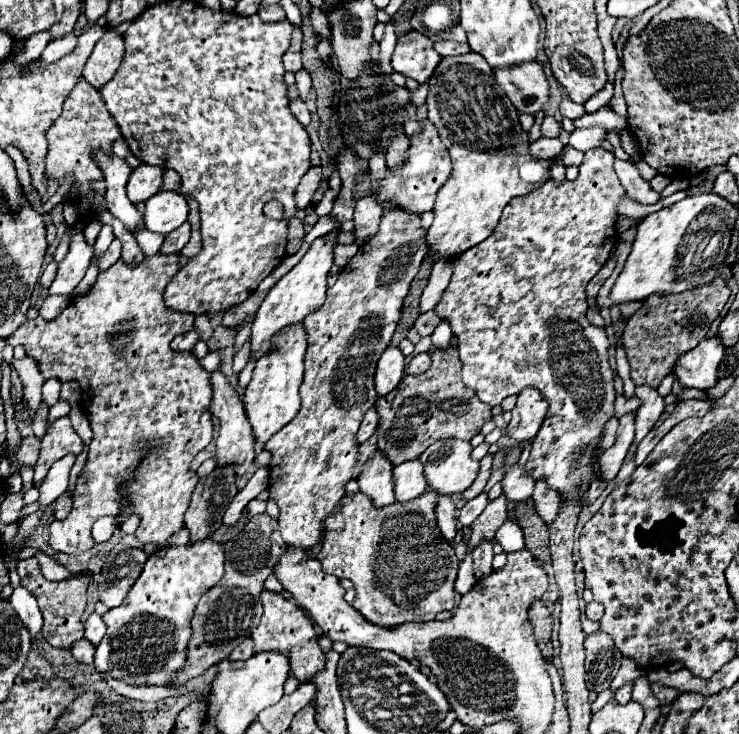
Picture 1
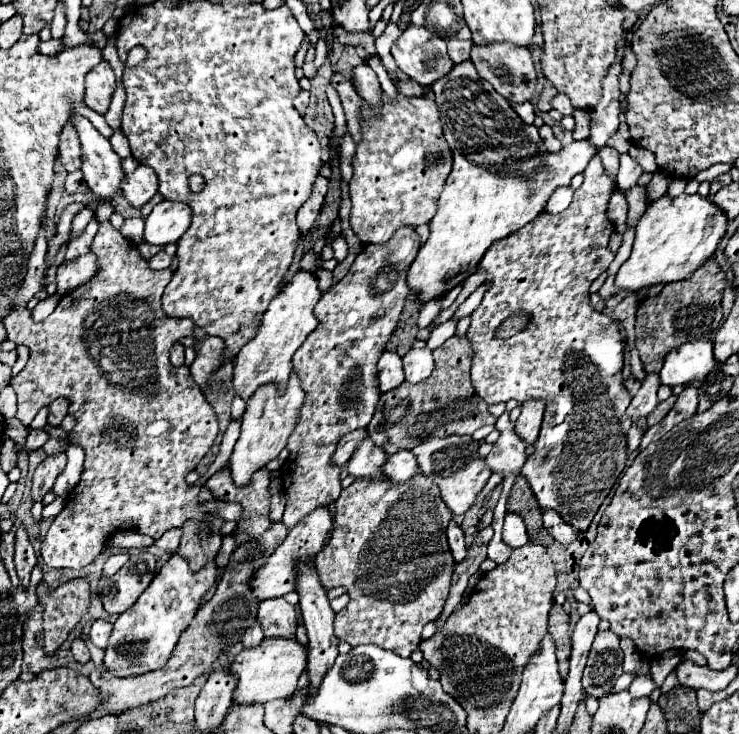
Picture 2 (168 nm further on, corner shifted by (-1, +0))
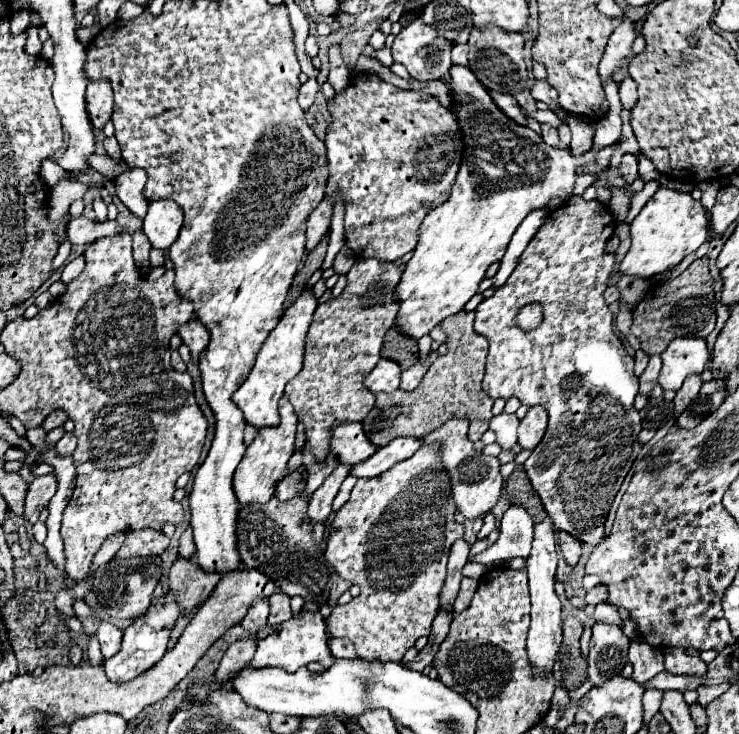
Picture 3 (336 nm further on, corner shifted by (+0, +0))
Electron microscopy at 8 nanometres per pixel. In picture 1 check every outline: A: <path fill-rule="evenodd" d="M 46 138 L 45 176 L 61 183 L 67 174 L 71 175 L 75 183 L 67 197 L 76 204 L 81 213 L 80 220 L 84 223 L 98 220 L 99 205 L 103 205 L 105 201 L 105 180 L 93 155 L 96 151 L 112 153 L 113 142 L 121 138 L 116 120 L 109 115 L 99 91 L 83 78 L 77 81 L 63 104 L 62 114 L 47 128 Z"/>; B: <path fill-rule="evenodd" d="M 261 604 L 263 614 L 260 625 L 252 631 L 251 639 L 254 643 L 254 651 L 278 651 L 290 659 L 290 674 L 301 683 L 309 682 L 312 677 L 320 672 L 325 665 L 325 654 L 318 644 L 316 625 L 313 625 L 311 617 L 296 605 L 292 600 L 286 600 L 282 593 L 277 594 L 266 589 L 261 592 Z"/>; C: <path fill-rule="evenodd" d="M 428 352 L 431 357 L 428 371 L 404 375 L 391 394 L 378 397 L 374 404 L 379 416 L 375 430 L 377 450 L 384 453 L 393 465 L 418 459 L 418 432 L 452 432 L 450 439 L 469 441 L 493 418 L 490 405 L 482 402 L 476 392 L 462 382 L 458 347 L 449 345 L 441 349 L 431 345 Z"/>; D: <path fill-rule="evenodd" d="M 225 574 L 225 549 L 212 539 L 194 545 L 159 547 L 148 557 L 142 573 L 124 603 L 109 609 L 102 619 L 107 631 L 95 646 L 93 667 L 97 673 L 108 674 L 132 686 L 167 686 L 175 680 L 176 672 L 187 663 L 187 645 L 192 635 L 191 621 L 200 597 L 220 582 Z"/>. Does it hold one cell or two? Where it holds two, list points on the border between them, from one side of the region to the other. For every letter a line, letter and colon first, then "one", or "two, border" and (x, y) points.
A: one
B: one
C: one
D: one

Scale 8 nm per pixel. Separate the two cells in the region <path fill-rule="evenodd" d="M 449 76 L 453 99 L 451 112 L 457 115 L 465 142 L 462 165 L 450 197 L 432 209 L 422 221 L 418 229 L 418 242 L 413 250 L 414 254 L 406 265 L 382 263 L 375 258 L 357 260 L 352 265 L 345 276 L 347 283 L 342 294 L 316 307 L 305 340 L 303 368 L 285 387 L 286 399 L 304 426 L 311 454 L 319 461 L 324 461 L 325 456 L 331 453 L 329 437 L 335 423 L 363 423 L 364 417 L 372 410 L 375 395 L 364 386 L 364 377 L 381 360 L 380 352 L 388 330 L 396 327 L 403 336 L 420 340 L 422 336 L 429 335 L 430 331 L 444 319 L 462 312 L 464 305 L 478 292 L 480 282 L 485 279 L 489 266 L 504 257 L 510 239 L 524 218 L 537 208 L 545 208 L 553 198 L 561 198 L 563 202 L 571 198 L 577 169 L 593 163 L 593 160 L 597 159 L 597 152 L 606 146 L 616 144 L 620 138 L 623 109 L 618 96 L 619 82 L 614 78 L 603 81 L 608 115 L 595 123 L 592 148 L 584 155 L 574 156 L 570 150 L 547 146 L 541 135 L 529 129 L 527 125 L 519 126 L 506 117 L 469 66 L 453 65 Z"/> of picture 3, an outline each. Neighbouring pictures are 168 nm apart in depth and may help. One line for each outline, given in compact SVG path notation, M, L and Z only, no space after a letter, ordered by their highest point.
M453 65L449 76L451 76L449 87L452 89L453 99L451 112L457 115L465 142L462 165L448 200L432 209L422 221L418 229L418 242L413 250L414 254L406 263L394 294L395 302L399 307L393 327L396 327L403 336L414 340L420 340L422 336L429 335L435 326L452 314L462 312L464 305L478 292L480 282L485 279L489 266L497 260L501 261L504 257L510 245L510 239L524 218L537 208L545 208L553 198L561 198L563 202L571 198L577 169L593 163L593 160L597 159L597 152L604 147L616 144L623 126L621 119L623 109L618 96L619 82L614 78L603 81L608 115L595 123L592 148L584 155L574 156L570 150L547 146L541 135L529 129L527 125L519 126L506 117L492 100L487 88L476 79L469 66Z
M375 258L357 260L345 276L347 283L342 294L316 307L305 340L303 368L288 382L285 396L304 426L311 454L319 461L324 461L325 456L331 453L329 437L333 425L340 422L363 423L375 404L375 395L364 386L364 377L381 360L383 340L395 322L399 305L395 302L394 294L404 267L393 262L382 263Z

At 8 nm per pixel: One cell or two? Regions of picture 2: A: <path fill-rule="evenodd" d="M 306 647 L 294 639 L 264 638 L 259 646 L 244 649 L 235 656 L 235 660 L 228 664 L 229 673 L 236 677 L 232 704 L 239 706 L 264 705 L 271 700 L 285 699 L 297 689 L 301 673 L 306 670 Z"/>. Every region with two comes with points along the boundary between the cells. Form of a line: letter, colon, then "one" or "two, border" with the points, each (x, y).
A: one

